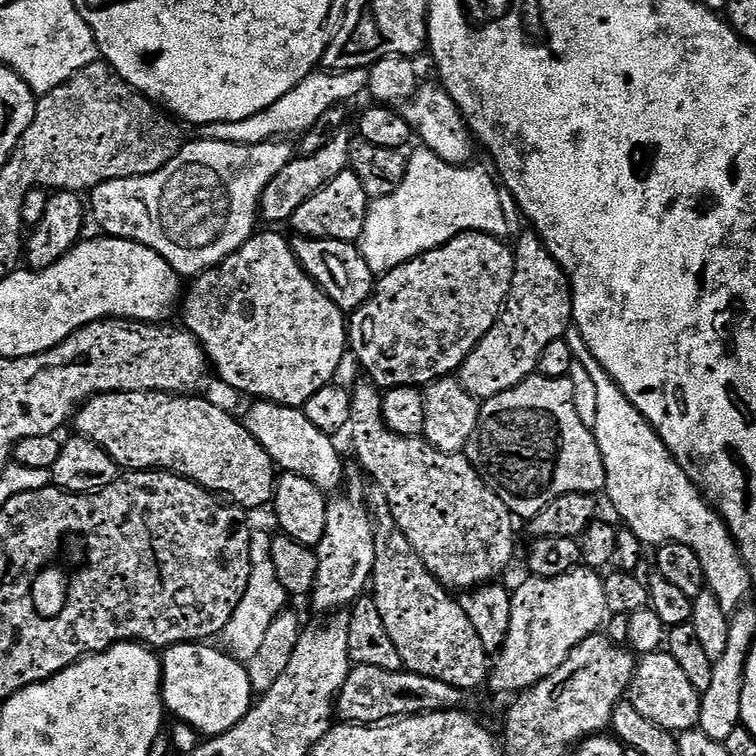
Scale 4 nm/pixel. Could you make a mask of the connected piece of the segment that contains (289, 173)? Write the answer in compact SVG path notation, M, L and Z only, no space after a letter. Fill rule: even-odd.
M341 130L334 134L334 138L330 138L330 142L326 142L326 146L322 146L322 150L318 150L309 156L297 155L289 164L282 166L282 171L274 178L270 178L270 186L266 186L266 190L262 190L262 198L260 199L259 219L264 220L265 225L280 226L283 222L291 221L294 210L298 210L298 206L302 206L302 202L306 202L306 198L314 198L314 194L318 194L318 190L322 190L322 186L326 186L334 178L338 178L338 174L349 171L348 159L350 158L350 150L352 149L353 133L348 130Z

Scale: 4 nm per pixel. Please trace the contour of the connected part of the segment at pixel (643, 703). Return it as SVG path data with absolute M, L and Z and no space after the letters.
M667 650L639 657L636 676L632 679L630 699L634 710L638 710L642 718L650 718L654 726L662 726L673 734L693 731L700 723L701 695L698 690L694 690L694 685L690 678L686 678L682 666L674 662Z

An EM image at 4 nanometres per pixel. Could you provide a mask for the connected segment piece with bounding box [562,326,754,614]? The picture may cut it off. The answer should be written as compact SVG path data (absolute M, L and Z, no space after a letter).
M576 327L569 328L562 339L570 346L576 360L586 366L598 393L598 418L594 431L606 466L604 487L613 510L624 519L623 527L638 534L646 546L690 546L690 550L698 554L698 562L702 562L707 591L713 592L718 602L722 602L724 612L736 612L747 601L744 599L754 580L748 574L748 566L741 558L739 547L724 519L684 473L647 418L632 405L626 394L622 394L598 358L594 358L590 346L586 346Z

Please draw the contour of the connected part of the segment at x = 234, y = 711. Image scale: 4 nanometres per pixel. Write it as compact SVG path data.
M208 642L169 644L162 652L165 709L171 715L173 712L179 723L194 726L208 738L238 726L254 703L247 667L227 651L212 646Z

